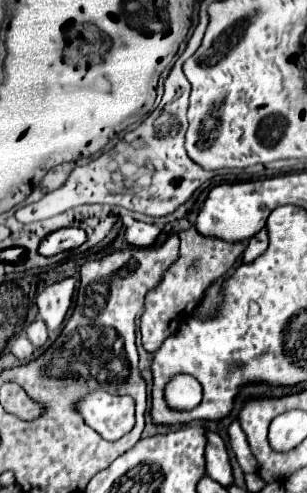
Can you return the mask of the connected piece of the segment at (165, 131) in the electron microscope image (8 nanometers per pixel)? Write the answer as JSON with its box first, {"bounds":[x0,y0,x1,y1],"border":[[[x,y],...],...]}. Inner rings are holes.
{"bounds":[17,19,215,223],"border":[[[199,19],[197,27],[191,33],[187,49],[175,61],[171,73],[165,79],[165,93],[163,93],[163,101],[159,103],[159,109],[155,109],[137,129],[127,133],[113,149],[109,149],[107,153],[99,155],[97,159],[93,159],[83,167],[75,167],[61,189],[47,193],[37,203],[21,207],[17,211],[17,219],[21,223],[43,221],[59,213],[65,213],[69,209],[75,209],[79,205],[93,205],[93,203],[119,205],[149,217],[165,217],[171,215],[185,201],[189,201],[191,195],[197,191],[197,187],[201,187],[205,181],[215,177],[215,173],[207,173],[199,169],[199,165],[195,165],[195,161],[187,157],[187,151],[183,147],[185,131],[187,131],[185,113],[189,105],[191,87],[181,67],[187,61],[187,57],[191,57],[197,51],[203,33],[205,33],[205,25],[201,25]]]}

